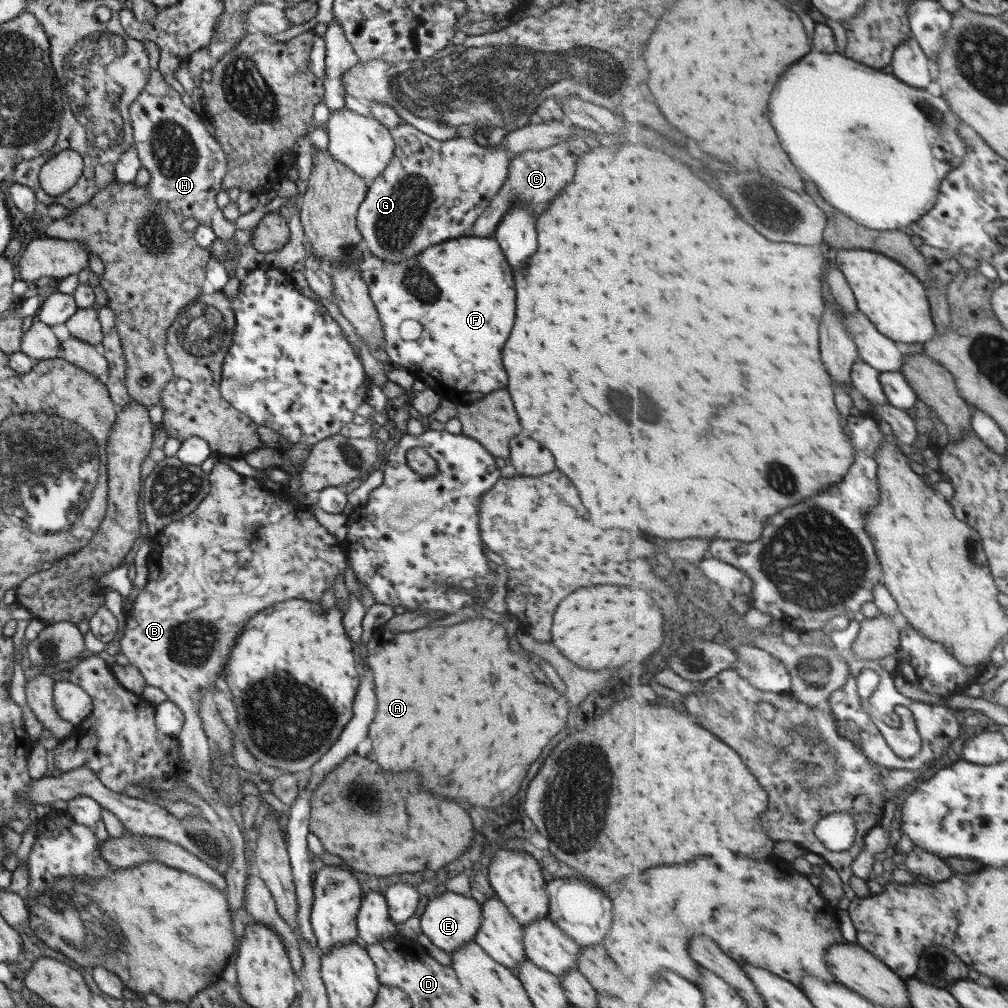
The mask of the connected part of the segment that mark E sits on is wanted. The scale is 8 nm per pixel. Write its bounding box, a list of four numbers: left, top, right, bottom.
[419,891,481,953]

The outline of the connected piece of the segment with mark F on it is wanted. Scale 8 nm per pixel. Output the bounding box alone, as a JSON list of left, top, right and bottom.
[357,234,513,405]

